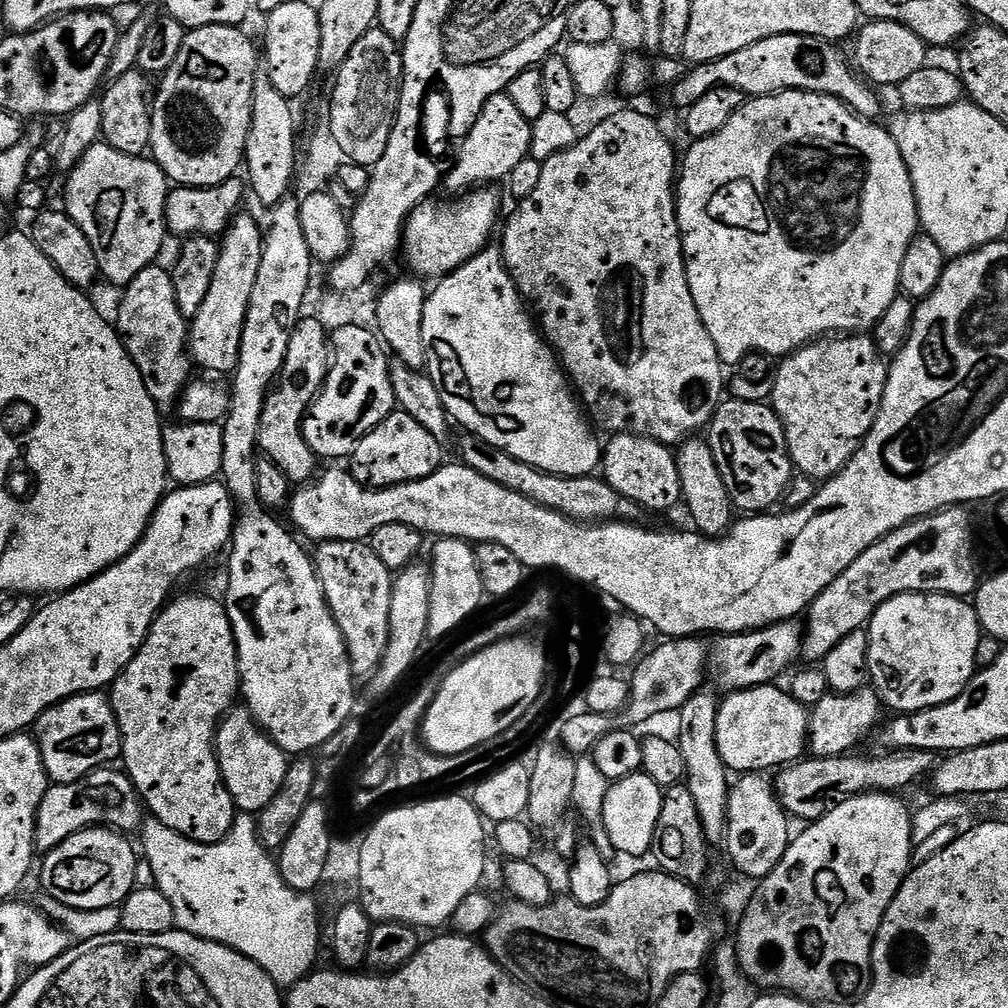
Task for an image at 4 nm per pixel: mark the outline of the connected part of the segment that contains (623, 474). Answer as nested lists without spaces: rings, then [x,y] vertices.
[[[625,432],[613,435],[609,440],[612,441],[602,448],[602,476],[610,487],[618,490],[618,494],[639,504],[641,509],[648,511],[649,508],[652,512],[664,512],[681,503],[678,466],[669,445]]]

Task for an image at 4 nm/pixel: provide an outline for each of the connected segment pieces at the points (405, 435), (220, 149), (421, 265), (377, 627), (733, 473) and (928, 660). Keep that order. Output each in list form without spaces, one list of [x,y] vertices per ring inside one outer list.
[[[396,410],[373,432],[368,432],[361,438],[352,451],[350,471],[357,482],[367,484],[369,488],[389,488],[411,480],[421,480],[441,467],[440,448],[441,441],[436,440],[422,426],[418,426],[414,418]]]
[[[202,26],[201,28],[193,28],[185,35],[182,42],[182,50],[178,54],[178,58],[174,62],[174,66],[170,66],[170,70],[163,73],[160,89],[155,89],[154,99],[152,100],[152,146],[150,149],[151,159],[156,161],[156,165],[164,171],[165,176],[173,185],[183,186],[185,188],[217,188],[222,182],[233,179],[237,175],[236,172],[241,171],[242,165],[245,163],[244,151],[246,150],[246,142],[250,134],[250,122],[252,121],[252,103],[254,102],[254,86],[258,82],[256,76],[256,58],[258,62],[258,48],[252,45],[252,40],[246,33],[240,32],[236,26]]]
[[[481,186],[452,199],[456,201],[429,198],[415,208],[404,228],[402,256],[408,259],[417,277],[443,278],[489,247],[491,240],[488,239],[500,216],[500,200],[492,191],[491,187]]]
[[[325,540],[314,552],[316,573],[322,582],[322,590],[330,610],[334,614],[334,622],[342,630],[344,640],[348,643],[348,661],[352,667],[353,677],[371,678],[379,670],[386,654],[390,638],[390,602],[392,601],[392,582],[394,573],[382,566],[382,558],[374,554],[371,543],[359,540]]]
[[[728,398],[721,403],[720,407],[717,408],[716,413],[712,416],[712,423],[708,425],[706,429],[706,439],[710,447],[712,447],[712,453],[714,454],[714,462],[718,466],[718,470],[722,474],[722,482],[726,482],[726,490],[730,494],[732,499],[733,509],[739,510],[744,514],[764,514],[772,508],[776,503],[785,499],[788,491],[789,484],[794,479],[794,465],[790,454],[788,453],[788,443],[786,442],[786,434],[784,433],[784,424],[780,421],[780,417],[776,414],[776,409],[769,406],[764,402],[746,402],[745,400],[738,400],[735,398]]]
[[[907,592],[901,596],[895,596],[887,600],[880,609],[875,612],[872,619],[866,625],[868,633],[868,671],[871,687],[877,696],[880,697],[881,705],[885,709],[893,708],[896,714],[911,714],[921,712],[927,708],[933,708],[939,704],[950,702],[954,698],[958,698],[958,694],[962,694],[962,690],[976,675],[978,669],[976,667],[976,651],[978,650],[978,642],[982,635],[980,627],[980,619],[976,616],[976,609],[967,599],[959,596],[941,596],[935,592]]]

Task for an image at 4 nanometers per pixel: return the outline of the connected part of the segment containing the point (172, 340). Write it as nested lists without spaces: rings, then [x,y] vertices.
[[[153,266],[142,270],[138,278],[123,289],[120,300],[120,317],[114,320],[126,350],[146,382],[150,398],[157,408],[171,409],[179,401],[180,394],[190,383],[194,364],[190,359],[190,324],[182,310],[178,310],[178,298],[174,298],[174,282],[167,267]]]

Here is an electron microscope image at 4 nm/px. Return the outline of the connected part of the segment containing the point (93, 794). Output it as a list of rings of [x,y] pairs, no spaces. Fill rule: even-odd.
[[[105,766],[93,772],[91,776],[85,776],[83,780],[74,781],[73,784],[49,786],[42,798],[42,806],[38,806],[36,815],[36,847],[41,853],[51,852],[53,848],[66,842],[66,838],[70,838],[75,832],[81,832],[84,828],[103,826],[121,834],[132,834],[139,829],[146,819],[146,808],[142,803],[142,797],[132,784],[128,773],[123,770],[115,772],[114,769],[115,767]]]

